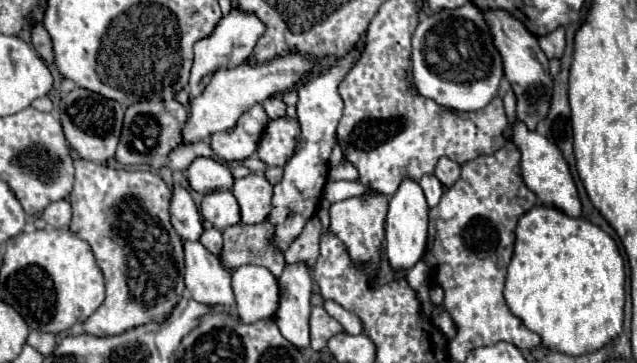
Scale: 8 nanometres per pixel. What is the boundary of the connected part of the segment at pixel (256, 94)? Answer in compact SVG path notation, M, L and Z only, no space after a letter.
M289 54L289 56L275 58L273 62L267 62L261 66L249 66L247 62L243 62L241 66L233 70L219 70L217 74L213 74L209 86L197 98L193 98L189 106L191 108L189 118L185 126L181 128L183 144L195 144L195 142L207 140L215 132L233 128L237 118L245 110L249 110L253 104L261 104L269 96L291 90L299 82L299 78L303 78L311 68L313 68L313 62L307 60L305 56Z

